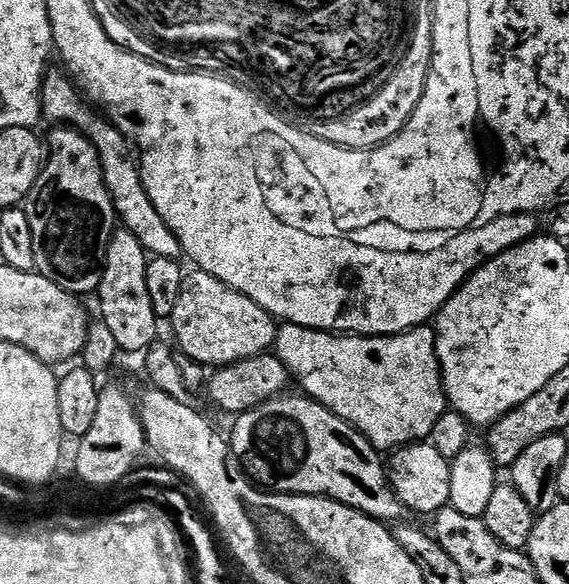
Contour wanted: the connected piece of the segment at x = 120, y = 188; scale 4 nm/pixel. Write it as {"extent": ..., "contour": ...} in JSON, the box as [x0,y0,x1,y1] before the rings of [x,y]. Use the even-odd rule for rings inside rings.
{"extent":[42,69,182,259],"contour":[[[52,69],[45,74],[42,92],[43,114],[47,118],[49,115],[52,119],[60,119],[56,121],[64,125],[71,125],[75,130],[84,132],[84,136],[96,146],[100,161],[104,165],[104,180],[108,186],[108,192],[112,194],[112,204],[116,206],[119,222],[138,237],[149,256],[180,259],[182,252],[178,237],[172,232],[170,225],[166,225],[166,221],[158,213],[158,209],[154,209],[144,188],[144,182],[140,180],[140,168],[137,160],[133,156],[132,159],[128,156],[129,140],[125,139],[122,132],[113,127],[107,118],[99,119],[87,107],[89,104],[86,102],[85,96],[78,90],[77,84],[63,70],[60,71]]]}

